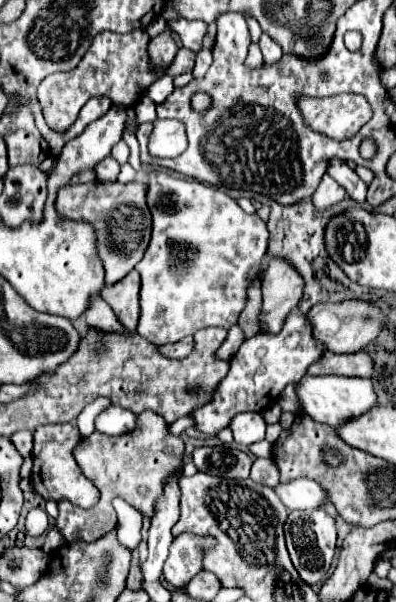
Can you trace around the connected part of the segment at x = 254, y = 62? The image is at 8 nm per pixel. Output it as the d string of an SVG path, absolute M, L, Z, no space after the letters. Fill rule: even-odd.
M251 43L248 56L246 58L246 65L250 68L258 68L264 63L262 52L260 50L259 44Z

